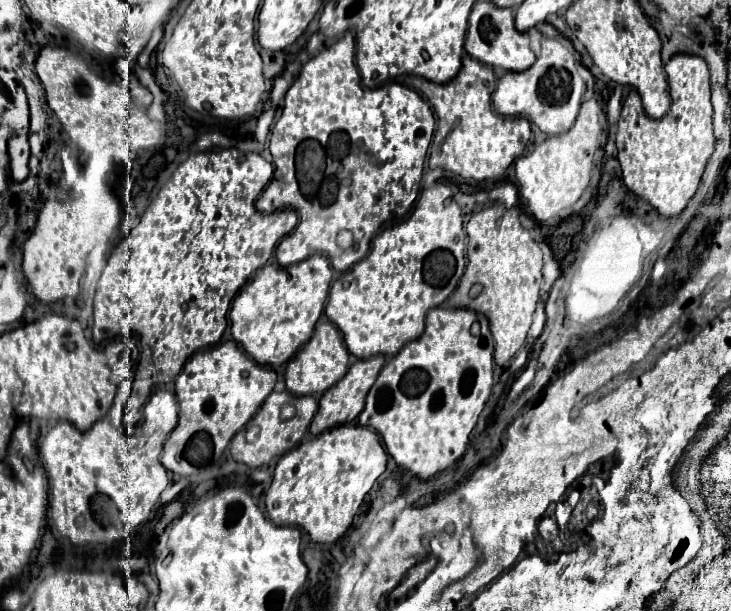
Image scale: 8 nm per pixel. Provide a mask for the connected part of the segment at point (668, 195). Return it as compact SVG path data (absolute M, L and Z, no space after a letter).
M676 54L666 64L668 92L672 106L662 120L638 118L638 92L632 90L622 104L617 122L617 160L622 168L622 180L632 194L652 204L664 216L678 216L688 200L696 194L706 162L714 152L712 134L712 104L710 104L710 74L700 56Z

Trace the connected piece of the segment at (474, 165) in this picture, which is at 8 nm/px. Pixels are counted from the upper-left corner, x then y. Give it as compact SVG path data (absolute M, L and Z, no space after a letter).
M466 56L458 76L446 84L434 84L420 76L406 76L404 84L416 90L438 116L436 132L428 150L428 166L432 170L442 168L446 172L462 176L464 180L482 182L500 178L508 166L514 164L518 156L522 156L532 134L528 120L510 120L506 116L496 116L492 108L496 76L486 64L480 64L478 60Z

